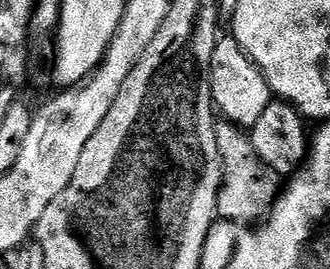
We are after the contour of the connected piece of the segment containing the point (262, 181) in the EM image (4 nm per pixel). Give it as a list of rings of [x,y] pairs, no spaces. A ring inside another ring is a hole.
[[[219,123],[216,142],[222,159],[222,189],[218,195],[218,216],[235,222],[258,222],[274,207],[280,195],[280,177],[256,154],[249,135],[236,124]]]

